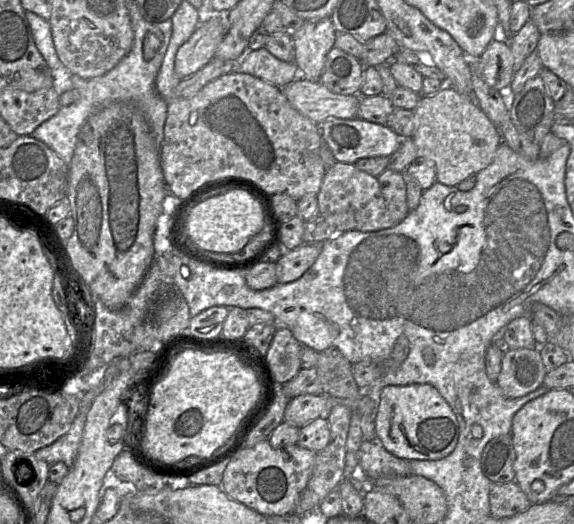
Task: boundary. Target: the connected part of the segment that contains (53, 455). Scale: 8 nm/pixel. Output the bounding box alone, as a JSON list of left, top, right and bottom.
[34,411,87,469]

